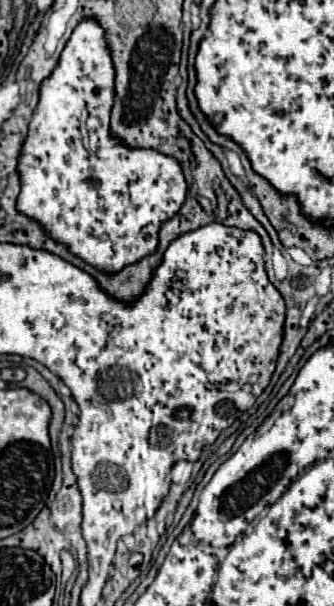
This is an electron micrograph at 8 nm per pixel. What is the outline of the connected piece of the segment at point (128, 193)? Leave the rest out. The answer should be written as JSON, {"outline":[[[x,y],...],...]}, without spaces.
{"outline":[[[82,17],[60,53],[56,69],[40,83],[40,101],[32,113],[28,137],[16,167],[20,173],[16,209],[38,221],[56,243],[66,245],[70,253],[108,275],[156,251],[160,225],[180,211],[188,191],[184,171],[174,157],[156,153],[154,149],[128,149],[118,137],[112,137],[110,113],[116,95],[114,77],[112,51],[108,49],[102,25],[94,17]]]}

